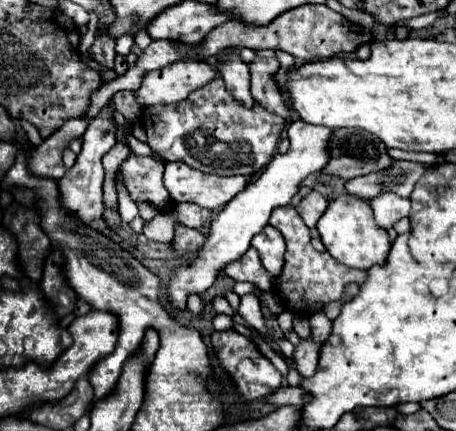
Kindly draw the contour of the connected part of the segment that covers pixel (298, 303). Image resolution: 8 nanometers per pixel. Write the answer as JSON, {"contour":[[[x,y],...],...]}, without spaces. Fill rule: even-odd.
{"contour":[[[283,206],[273,210],[269,224],[273,228],[277,228],[287,244],[287,252],[285,252],[285,264],[281,274],[275,278],[271,292],[279,298],[281,306],[285,310],[303,314],[303,316],[311,316],[317,304],[329,304],[335,302],[343,296],[343,290],[347,284],[355,282],[355,284],[363,284],[367,280],[367,270],[357,270],[357,268],[349,268],[341,262],[337,262],[327,250],[325,252],[317,252],[311,246],[311,234],[309,228],[305,226],[305,222],[301,220],[301,216],[297,214],[297,210],[293,206]]]}

